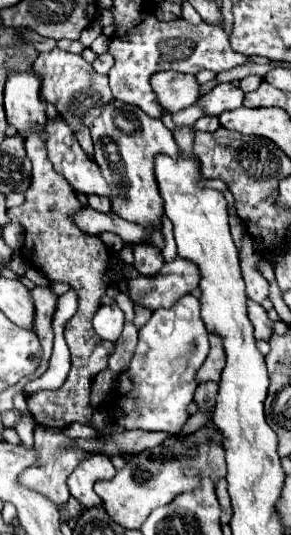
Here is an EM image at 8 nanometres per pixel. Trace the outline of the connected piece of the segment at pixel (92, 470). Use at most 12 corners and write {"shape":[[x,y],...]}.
{"shape":[[94,453],[68,477],[72,497],[84,507],[100,507],[94,483],[112,479],[114,465]]}

